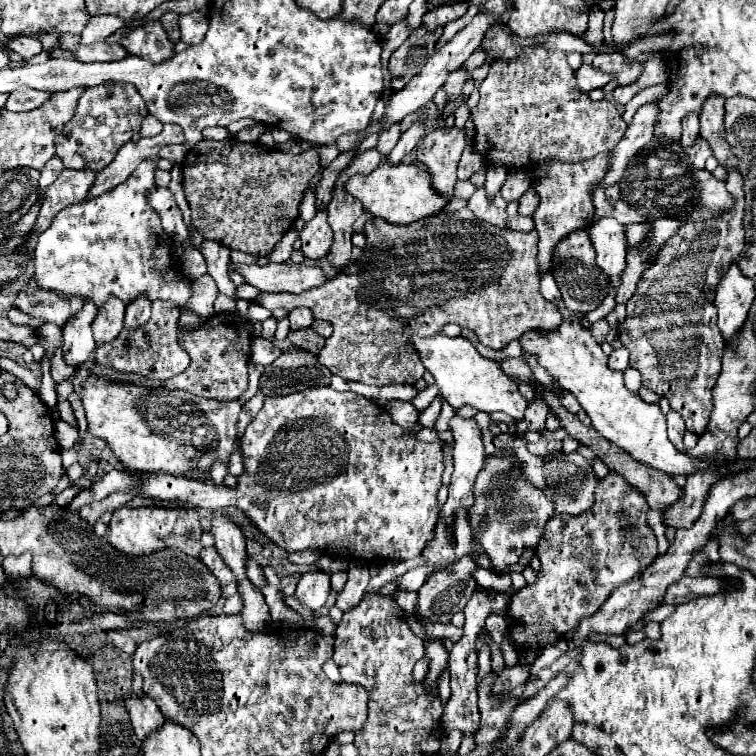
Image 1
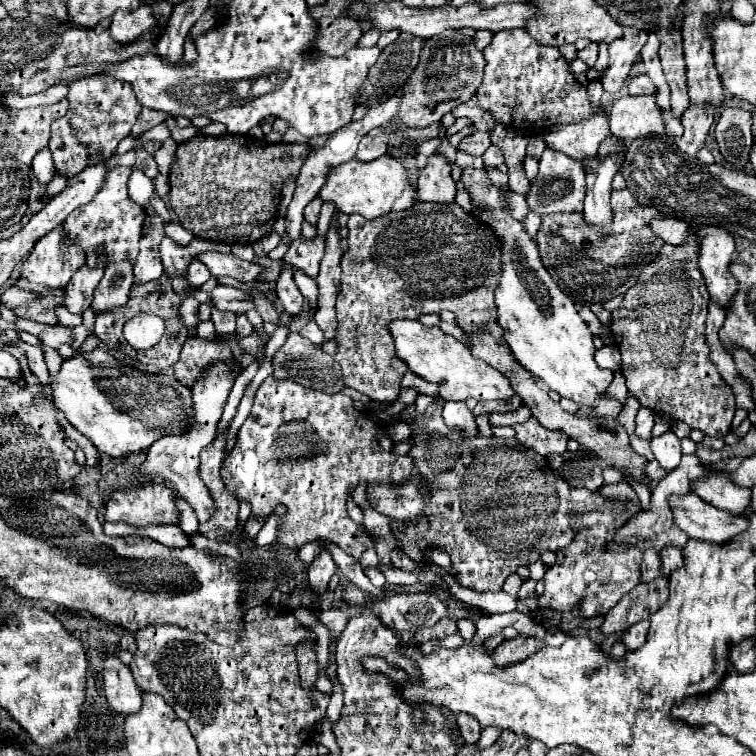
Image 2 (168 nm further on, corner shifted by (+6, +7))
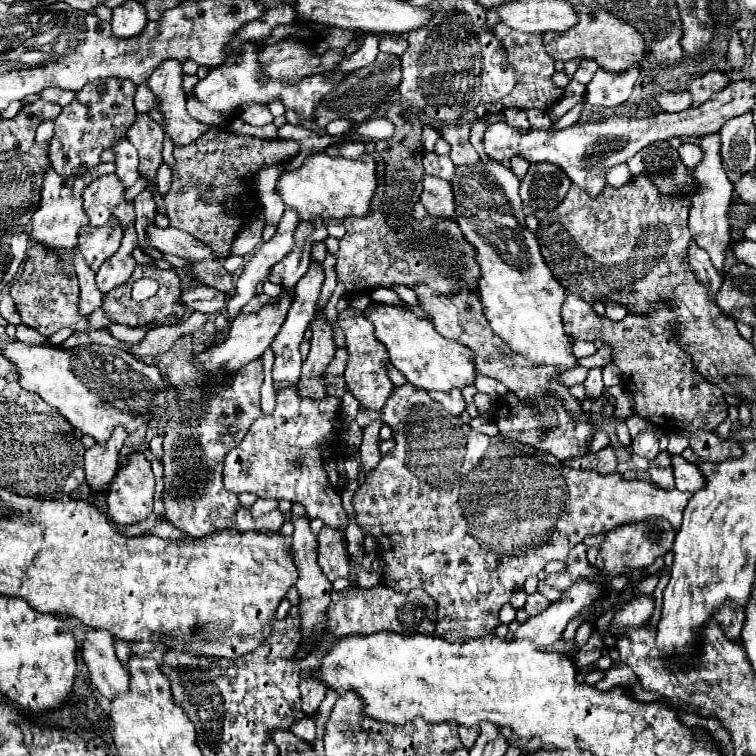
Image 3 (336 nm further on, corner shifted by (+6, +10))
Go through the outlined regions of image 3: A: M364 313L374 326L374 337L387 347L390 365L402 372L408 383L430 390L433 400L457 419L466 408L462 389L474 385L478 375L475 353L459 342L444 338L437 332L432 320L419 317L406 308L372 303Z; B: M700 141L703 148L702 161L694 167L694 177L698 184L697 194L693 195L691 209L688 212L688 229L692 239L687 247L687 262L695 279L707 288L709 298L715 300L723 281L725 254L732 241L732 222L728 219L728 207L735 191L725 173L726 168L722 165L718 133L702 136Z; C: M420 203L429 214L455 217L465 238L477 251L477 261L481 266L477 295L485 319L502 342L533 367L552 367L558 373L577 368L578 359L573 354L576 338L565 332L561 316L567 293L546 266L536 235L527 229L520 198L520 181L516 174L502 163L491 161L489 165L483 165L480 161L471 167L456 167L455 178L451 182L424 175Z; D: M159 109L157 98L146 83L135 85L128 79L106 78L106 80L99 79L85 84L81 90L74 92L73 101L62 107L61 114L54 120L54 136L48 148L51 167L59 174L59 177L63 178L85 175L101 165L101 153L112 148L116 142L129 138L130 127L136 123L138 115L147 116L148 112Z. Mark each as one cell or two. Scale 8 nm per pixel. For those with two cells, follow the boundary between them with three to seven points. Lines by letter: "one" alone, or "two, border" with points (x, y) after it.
A: two, border (461, 390), (453, 388), (447, 392), (439, 390), (431, 392)
B: two, border (691, 239), (709, 256), (715, 270), (722, 275)
C: two, border (450, 182), (454, 198), (454, 216)
D: two, border (137, 85), (133, 106), (138, 114)

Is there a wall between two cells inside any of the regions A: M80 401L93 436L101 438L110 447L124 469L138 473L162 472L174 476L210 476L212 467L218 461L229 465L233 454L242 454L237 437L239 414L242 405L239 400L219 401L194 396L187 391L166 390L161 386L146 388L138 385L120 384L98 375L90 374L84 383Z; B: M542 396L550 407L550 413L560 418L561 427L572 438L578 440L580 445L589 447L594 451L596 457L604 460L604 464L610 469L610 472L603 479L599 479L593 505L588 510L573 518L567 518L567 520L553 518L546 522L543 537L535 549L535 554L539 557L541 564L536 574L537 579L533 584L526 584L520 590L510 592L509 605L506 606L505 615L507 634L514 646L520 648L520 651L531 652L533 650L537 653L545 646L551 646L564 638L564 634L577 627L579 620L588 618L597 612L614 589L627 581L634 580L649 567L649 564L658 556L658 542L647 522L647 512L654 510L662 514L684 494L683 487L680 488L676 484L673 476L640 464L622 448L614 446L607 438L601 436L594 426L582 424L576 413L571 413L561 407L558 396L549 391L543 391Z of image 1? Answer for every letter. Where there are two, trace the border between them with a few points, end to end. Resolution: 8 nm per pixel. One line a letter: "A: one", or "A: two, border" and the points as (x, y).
A: one
B: two, border (610, 471), (616, 471), (628, 483), (636, 487), (643, 494), (643, 498), (650, 509)

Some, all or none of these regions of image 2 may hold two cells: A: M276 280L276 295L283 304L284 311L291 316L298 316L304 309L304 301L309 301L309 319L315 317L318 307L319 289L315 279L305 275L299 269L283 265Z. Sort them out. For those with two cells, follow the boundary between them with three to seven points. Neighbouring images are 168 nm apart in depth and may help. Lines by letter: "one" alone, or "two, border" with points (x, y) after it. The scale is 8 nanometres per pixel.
A: two, border (292, 267), (294, 283), (305, 298)

